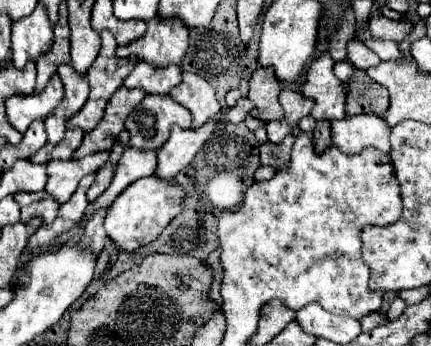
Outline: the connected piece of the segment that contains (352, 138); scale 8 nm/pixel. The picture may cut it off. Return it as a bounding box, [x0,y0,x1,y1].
[332,114,390,152]

